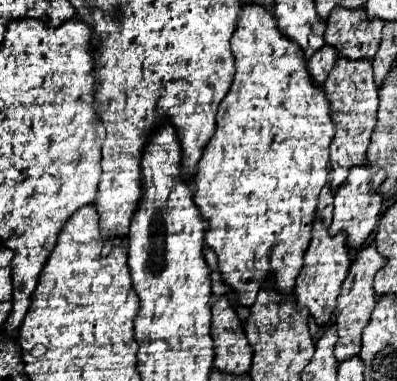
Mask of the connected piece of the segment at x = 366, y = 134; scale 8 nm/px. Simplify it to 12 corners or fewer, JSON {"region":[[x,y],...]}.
{"region":[[338,58],[324,88],[336,136],[330,190],[366,164],[376,126],[372,64]]}

